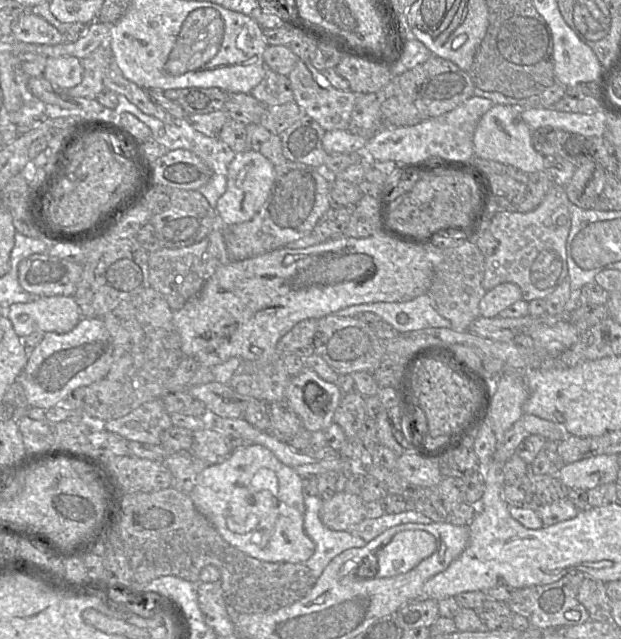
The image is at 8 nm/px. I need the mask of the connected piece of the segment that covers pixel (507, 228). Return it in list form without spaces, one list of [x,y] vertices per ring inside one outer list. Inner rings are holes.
[[[553,185],[542,203],[534,210],[526,213],[500,210],[490,221],[489,231],[498,241],[495,252],[485,257],[485,273],[482,286],[489,291],[502,283],[516,284],[522,294],[522,300],[530,302],[535,299],[545,299],[568,277],[566,242],[571,229],[569,212],[570,201],[565,188]]]

